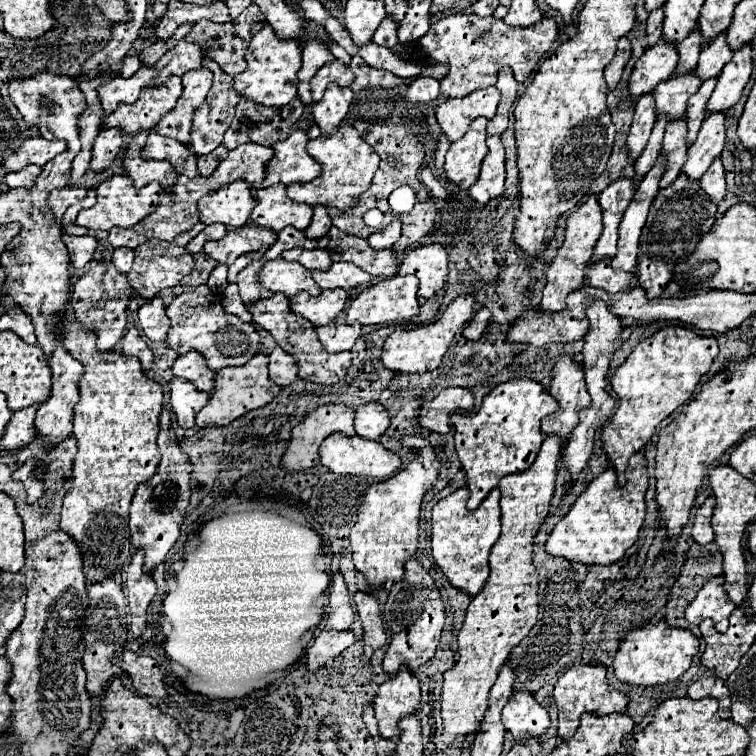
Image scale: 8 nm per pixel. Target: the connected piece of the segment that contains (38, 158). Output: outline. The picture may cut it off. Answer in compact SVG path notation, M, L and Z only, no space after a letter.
M31 137L25 139L23 145L3 161L5 171L21 171L27 165L39 165L43 167L47 161L51 161L55 155L63 153L67 149L65 141L47 141L43 137Z

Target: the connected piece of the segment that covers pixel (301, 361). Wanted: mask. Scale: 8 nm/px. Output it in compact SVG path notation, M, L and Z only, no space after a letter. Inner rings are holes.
M276 293L269 299L253 301L251 305L247 305L247 311L253 315L253 323L257 323L261 329L269 331L273 335L273 339L277 341L277 345L295 357L301 379L321 383L321 385L335 385L345 377L345 373L351 365L351 351L327 353L325 347L321 345L321 341L317 339L317 333L313 331L311 321L305 321L303 317L295 315L289 309L289 299L285 295Z

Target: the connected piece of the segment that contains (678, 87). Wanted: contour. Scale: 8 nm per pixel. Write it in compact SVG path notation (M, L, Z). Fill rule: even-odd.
M687 73L685 77L671 77L669 81L663 81L653 91L655 115L667 117L669 121L683 119L687 101L691 95L697 93L699 87L701 87L701 81L695 73Z

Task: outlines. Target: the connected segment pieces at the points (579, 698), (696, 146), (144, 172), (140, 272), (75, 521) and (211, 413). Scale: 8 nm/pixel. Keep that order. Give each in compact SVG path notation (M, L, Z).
M573 665L565 671L565 675L561 675L555 683L553 689L553 699L557 703L559 709L559 727L557 733L561 739L567 741L567 737L573 737L573 733L579 727L579 717L583 711L591 711L595 715L607 715L613 711L625 711L629 697L623 691L617 691L609 679L607 679L607 671L603 665Z
M713 113L703 121L697 141L689 147L687 161L681 173L685 173L689 181L699 181L703 173L709 169L709 165L721 155L723 145L725 145L725 115Z
M137 133L131 137L131 141L125 147L123 153L123 171L133 179L135 187L143 187L149 181L161 181L163 189L171 189L173 181L177 179L177 173L173 171L173 167L167 161L153 161L153 159L143 159L141 157L141 149L143 143L137 143L137 137L143 135Z
M195 225L193 231L183 233L183 237L179 235L173 243L151 239L149 243L139 245L139 247L135 249L135 261L133 261L131 271L127 273L127 279L129 279L129 285L135 289L135 293L137 293L139 297L153 299L161 289L179 285L179 281L181 281L185 275L189 275L189 273L193 271L193 257L187 253L185 247L187 247L187 243L189 243L201 229L203 229L203 225Z
M71 305L65 307L63 315L65 317L57 327L57 337L63 341L65 351L71 353L85 367L85 373L77 383L79 403L75 405L75 419L73 419L77 455L73 459L71 489L63 499L61 529L67 531L71 537L75 537L77 545L81 547L83 561L85 561L85 575L87 575L87 581L93 583L109 575L115 575L131 559L131 533L127 523L129 505L137 485L149 481L149 477L153 477L157 469L157 461L159 461L157 433L159 433L159 415L163 409L163 387L143 373L137 357L127 357L115 351L99 351L95 347L97 335L91 333L89 329L83 329L83 325L79 325Z
M255 355L243 367L225 367L225 369L217 371L215 393L211 395L209 405L205 405L201 409L201 413L197 415L197 427L201 429L205 425L229 425L237 417L271 403L279 395L281 387L269 379L267 365L269 365L269 357L267 355Z

